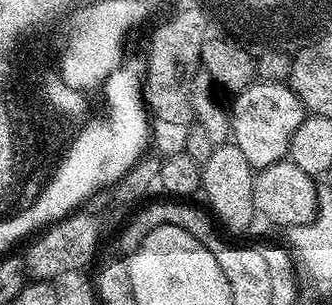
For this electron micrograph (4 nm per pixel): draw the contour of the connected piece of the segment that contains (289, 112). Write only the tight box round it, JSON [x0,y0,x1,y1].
[229,81,305,169]

